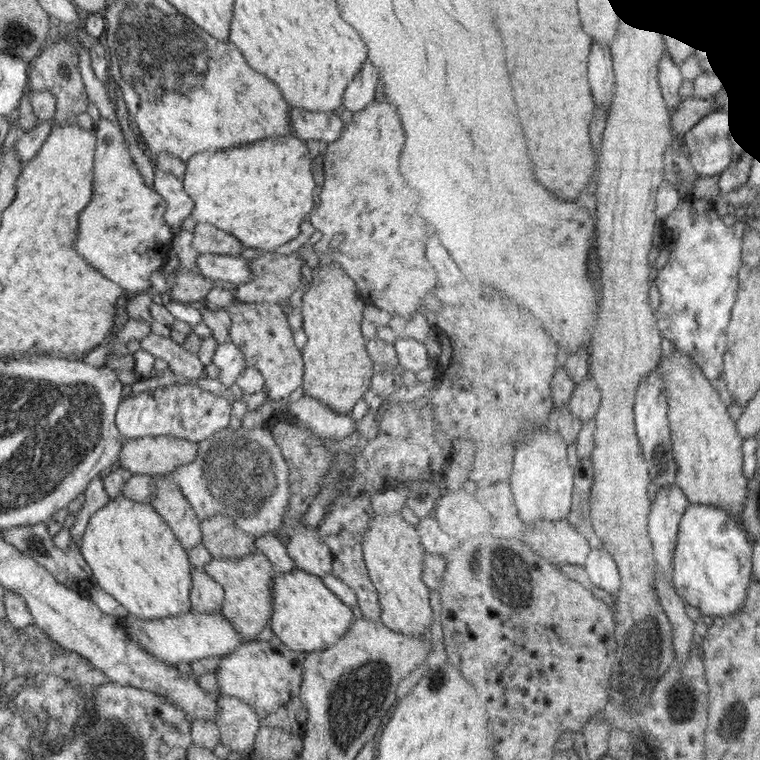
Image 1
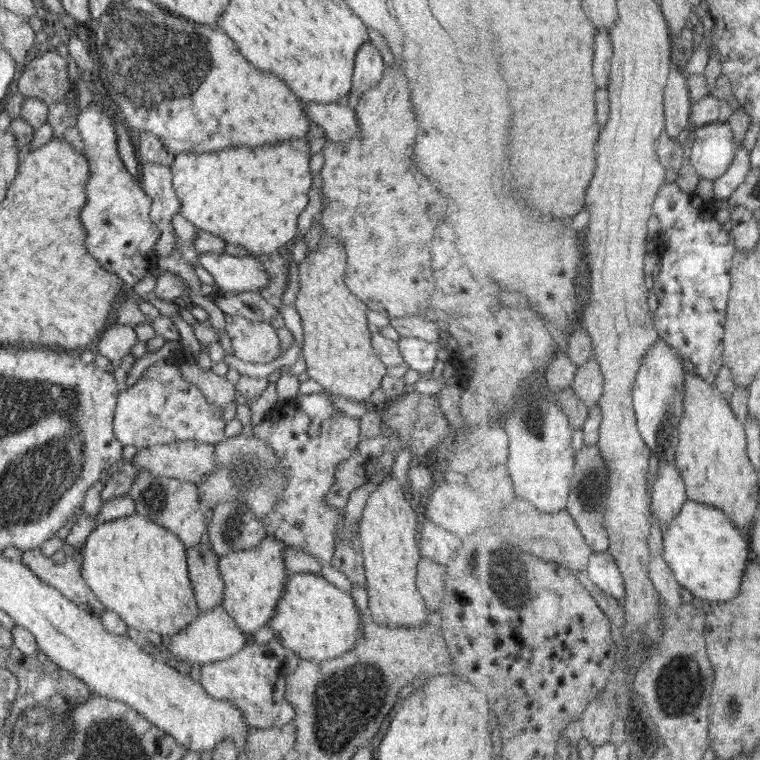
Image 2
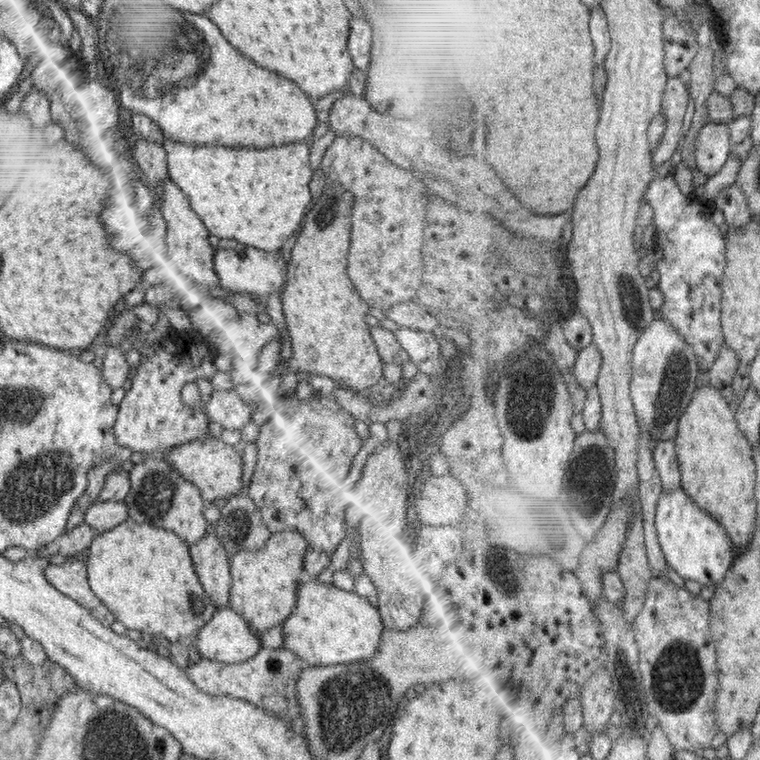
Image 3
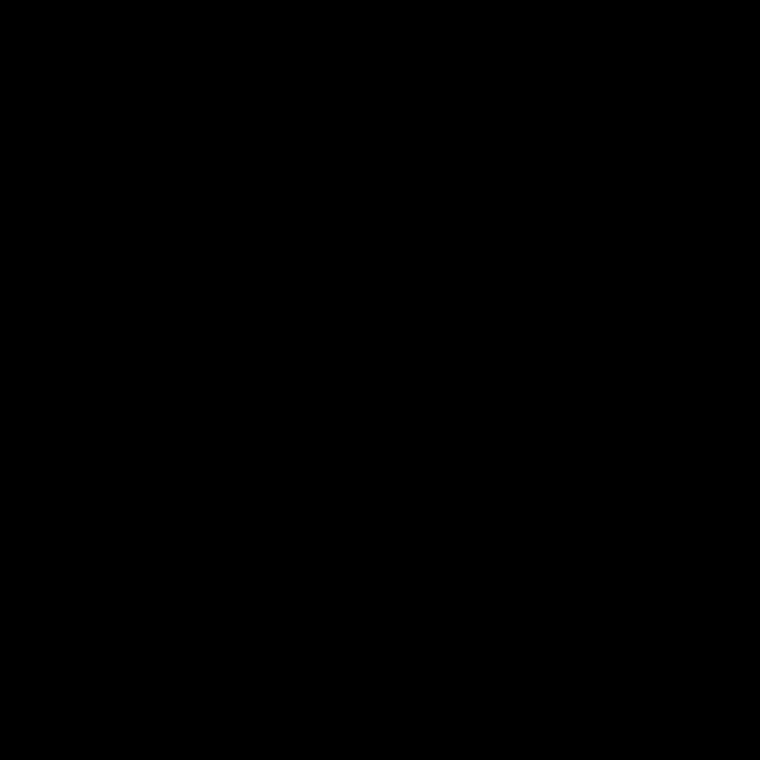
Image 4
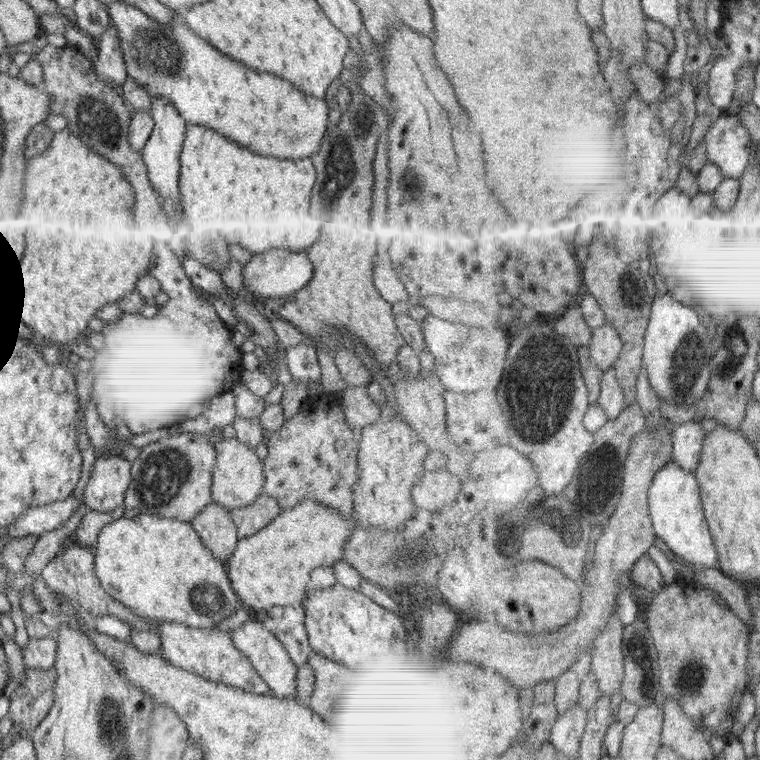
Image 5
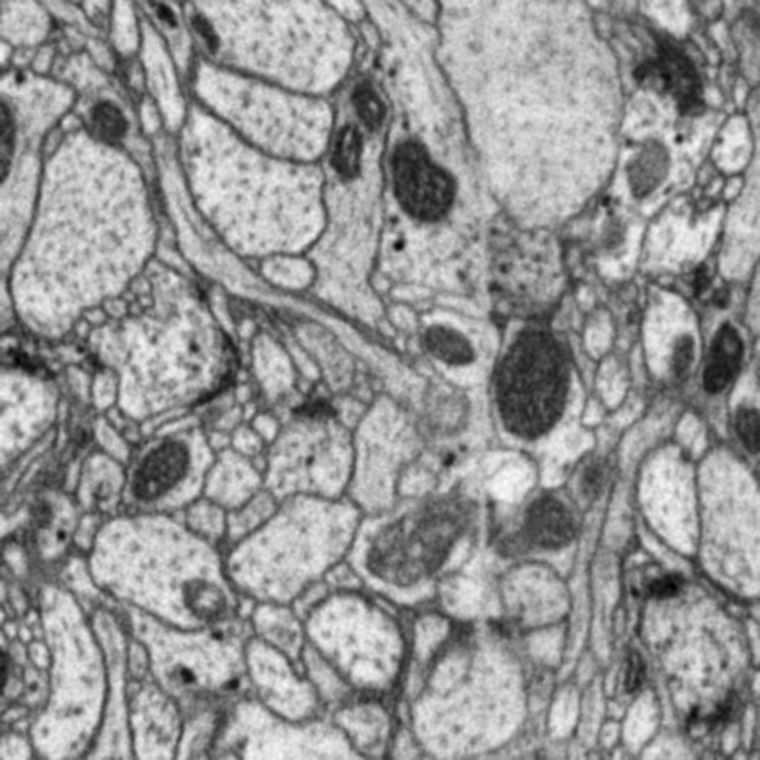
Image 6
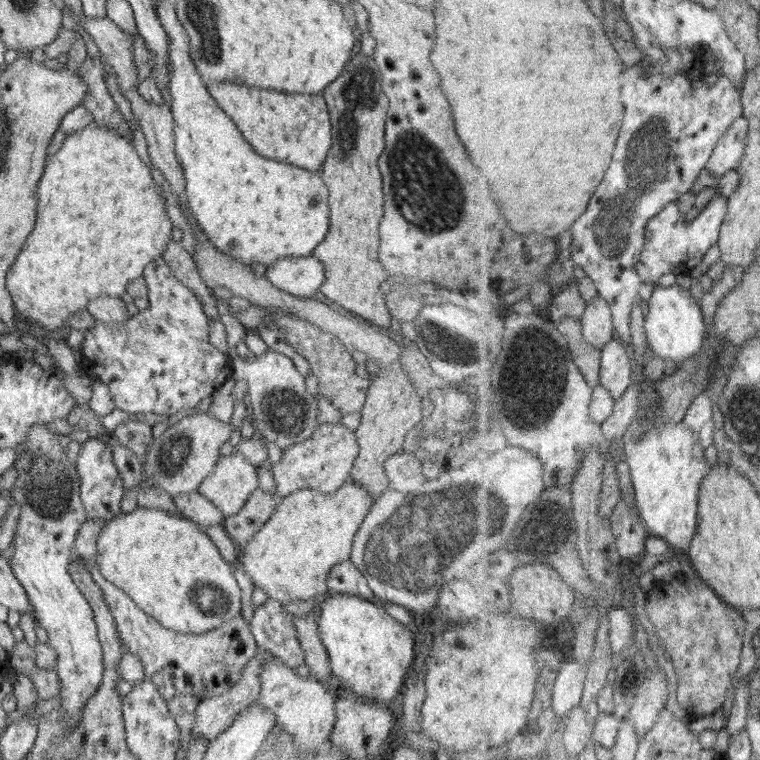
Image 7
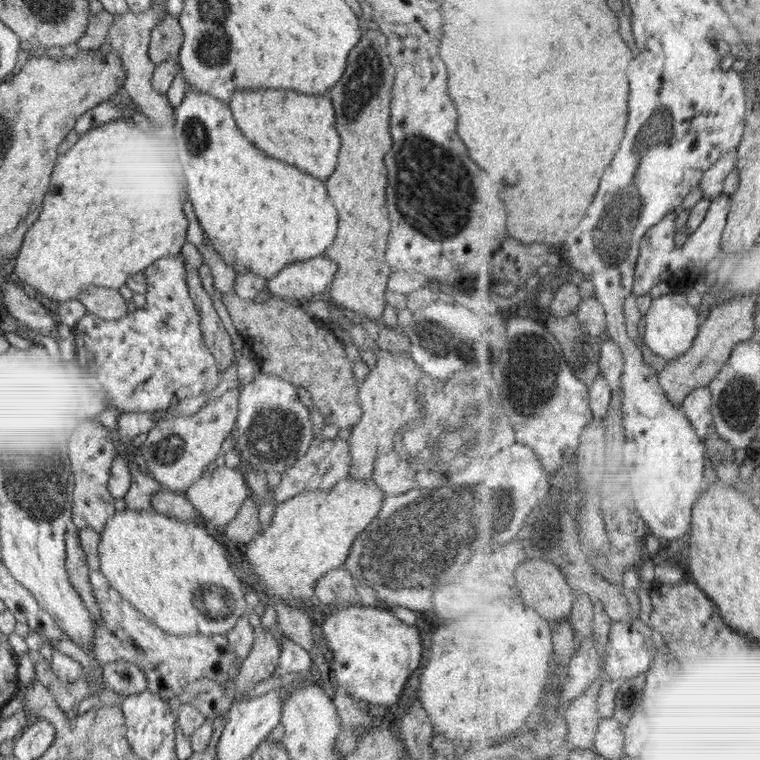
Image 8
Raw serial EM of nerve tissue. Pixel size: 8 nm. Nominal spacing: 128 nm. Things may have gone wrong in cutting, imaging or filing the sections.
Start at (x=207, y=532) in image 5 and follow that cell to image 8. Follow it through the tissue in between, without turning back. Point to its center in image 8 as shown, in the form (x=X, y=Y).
(x=170, y=504)

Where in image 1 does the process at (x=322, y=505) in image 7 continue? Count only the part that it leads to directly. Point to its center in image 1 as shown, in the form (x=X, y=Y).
(x=244, y=582)

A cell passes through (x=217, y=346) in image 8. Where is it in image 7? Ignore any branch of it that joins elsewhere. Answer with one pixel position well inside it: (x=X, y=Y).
(x=180, y=263)

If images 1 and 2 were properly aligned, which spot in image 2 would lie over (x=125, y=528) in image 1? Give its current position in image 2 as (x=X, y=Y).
(x=127, y=545)

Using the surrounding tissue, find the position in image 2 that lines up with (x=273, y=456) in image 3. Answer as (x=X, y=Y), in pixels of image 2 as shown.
(x=269, y=451)

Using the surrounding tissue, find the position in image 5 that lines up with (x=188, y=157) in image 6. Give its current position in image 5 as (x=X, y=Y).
(x=181, y=157)

